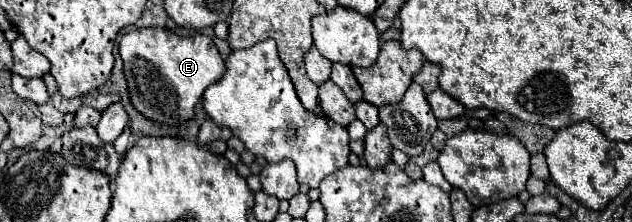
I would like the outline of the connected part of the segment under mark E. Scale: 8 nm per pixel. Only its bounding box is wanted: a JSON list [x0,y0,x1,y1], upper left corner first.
[119,28,225,126]

